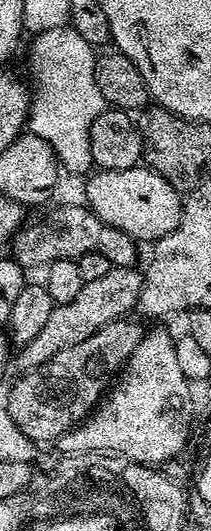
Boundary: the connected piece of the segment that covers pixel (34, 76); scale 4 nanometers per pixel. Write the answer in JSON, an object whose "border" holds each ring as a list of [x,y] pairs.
{"border":[[[70,24],[52,27],[52,31],[33,34],[30,45],[30,77],[28,85],[32,90],[30,99],[30,111],[28,114],[29,132],[36,134],[44,143],[52,147],[52,151],[58,156],[58,164],[63,170],[70,173],[91,172],[94,160],[90,154],[90,132],[92,123],[107,108],[104,95],[100,95],[100,87],[96,87],[96,75],[94,74],[94,62],[96,60],[95,46],[89,45]]]}

